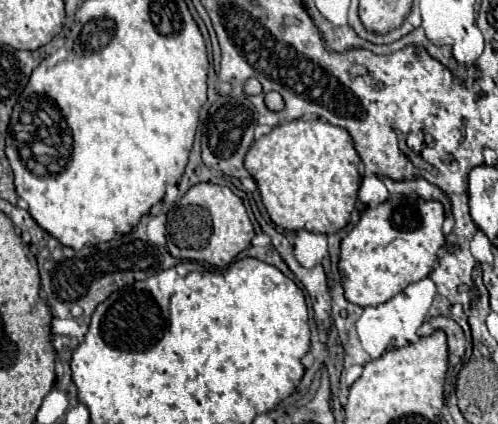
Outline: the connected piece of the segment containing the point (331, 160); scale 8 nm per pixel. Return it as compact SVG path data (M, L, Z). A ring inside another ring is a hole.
M303 114L297 120L281 118L279 124L261 124L258 116L253 146L245 156L245 168L255 178L263 206L283 230L309 230L333 234L347 226L361 184L361 158L345 128Z

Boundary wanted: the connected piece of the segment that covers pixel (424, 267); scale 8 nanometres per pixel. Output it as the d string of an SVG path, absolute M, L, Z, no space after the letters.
M393 196L375 208L367 208L361 214L359 222L353 226L353 230L341 240L339 274L341 274L345 298L361 308L379 306L379 304L391 300L395 294L403 292L403 288L407 288L407 284L427 278L433 268L439 248L445 244L445 234L441 228L443 220L445 220L445 212L443 212L441 202L433 202L433 200L427 202L421 198Z

